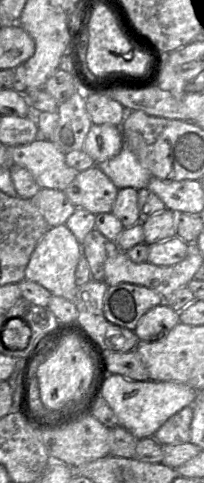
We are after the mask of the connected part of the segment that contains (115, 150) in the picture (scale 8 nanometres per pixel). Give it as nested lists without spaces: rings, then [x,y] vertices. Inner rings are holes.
[[[92,124],[82,150],[96,163],[115,157],[123,148],[121,128],[113,125]]]

